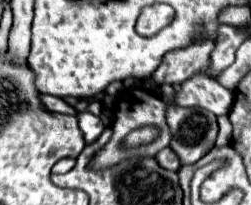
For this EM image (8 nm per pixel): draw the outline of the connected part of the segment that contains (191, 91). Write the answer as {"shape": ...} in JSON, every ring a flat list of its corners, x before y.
{"shape":[[192,75,180,89,174,93,174,103,178,107,202,107,214,115,226,115,232,107,234,93,210,75]]}

